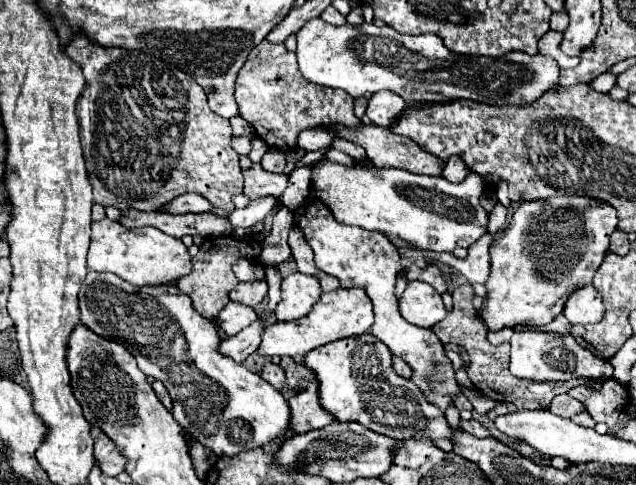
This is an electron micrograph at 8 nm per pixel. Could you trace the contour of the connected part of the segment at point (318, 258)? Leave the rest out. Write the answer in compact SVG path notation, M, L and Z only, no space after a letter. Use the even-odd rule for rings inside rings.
M307 199L293 213L293 223L303 231L303 237L307 239L309 247L315 253L315 265L321 271L337 277L341 281L341 287L347 287L347 289L365 287L365 291L369 291L369 297L373 301L373 311L375 311L375 323L371 327L371 335L375 335L379 341L383 341L391 349L393 355L405 359L411 365L411 369L413 369L411 381L421 391L425 391L427 399L433 405L437 405L439 409L445 409L445 401L449 401L449 397L453 397L459 411L473 409L469 399L463 397L459 391L451 361L445 357L445 353L443 353L445 349L443 349L439 337L431 329L421 329L421 327L405 323L399 313L399 305L397 305L393 291L395 291L397 275L401 271L401 261L399 261L397 249L389 243L389 239L377 231L365 231L365 229L355 229L349 225L337 223L333 219L333 215L329 213L329 209L325 209L325 205L321 205L321 201L317 201L317 199ZM425 373L429 373L429 377L433 377L433 389L437 389L437 393L427 391L429 387L425 385Z

